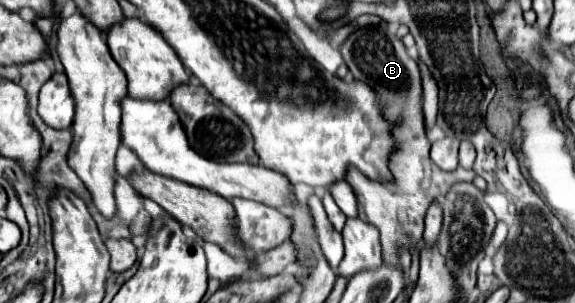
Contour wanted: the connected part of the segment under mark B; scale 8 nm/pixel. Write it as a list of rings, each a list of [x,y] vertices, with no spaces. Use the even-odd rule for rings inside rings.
[[[370,24],[364,28],[356,28],[340,48],[344,64],[348,66],[354,80],[366,82],[376,92],[378,106],[382,116],[390,122],[390,134],[394,138],[394,150],[388,158],[388,168],[392,172],[392,180],[368,180],[368,176],[360,174],[358,168],[348,168],[344,180],[354,188],[358,200],[358,216],[376,226],[380,232],[382,256],[386,264],[398,264],[396,248],[418,244],[422,240],[424,230],[424,214],[434,198],[442,196],[458,182],[470,182],[474,172],[458,168],[456,172],[442,172],[432,164],[428,152],[430,142],[426,138],[424,114],[422,114],[422,82],[416,60],[412,60],[406,52],[402,40],[388,28],[388,24]]]

